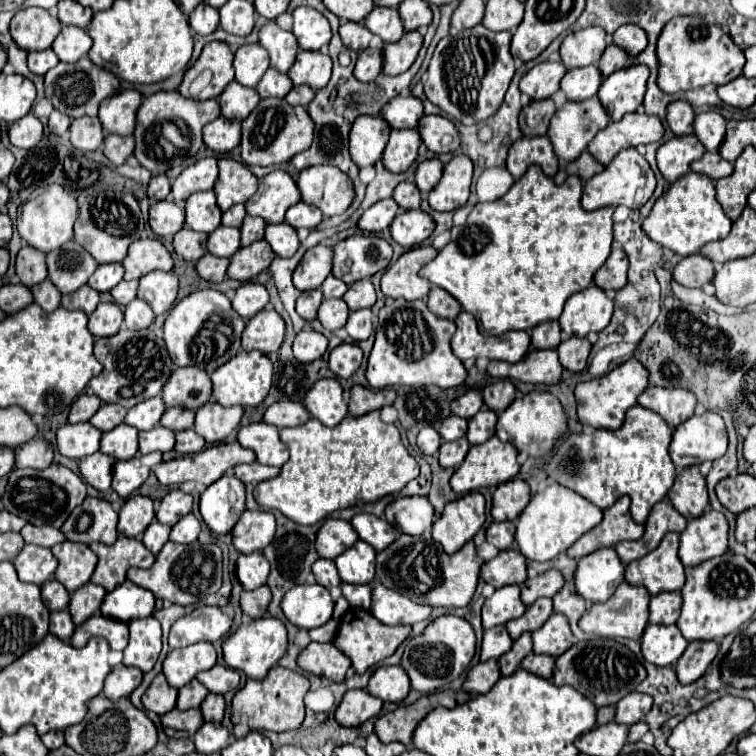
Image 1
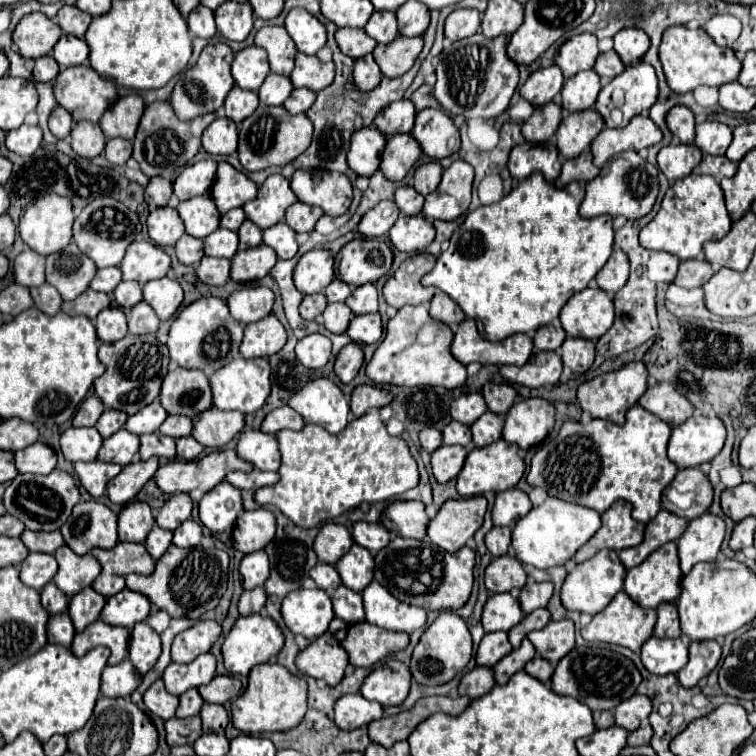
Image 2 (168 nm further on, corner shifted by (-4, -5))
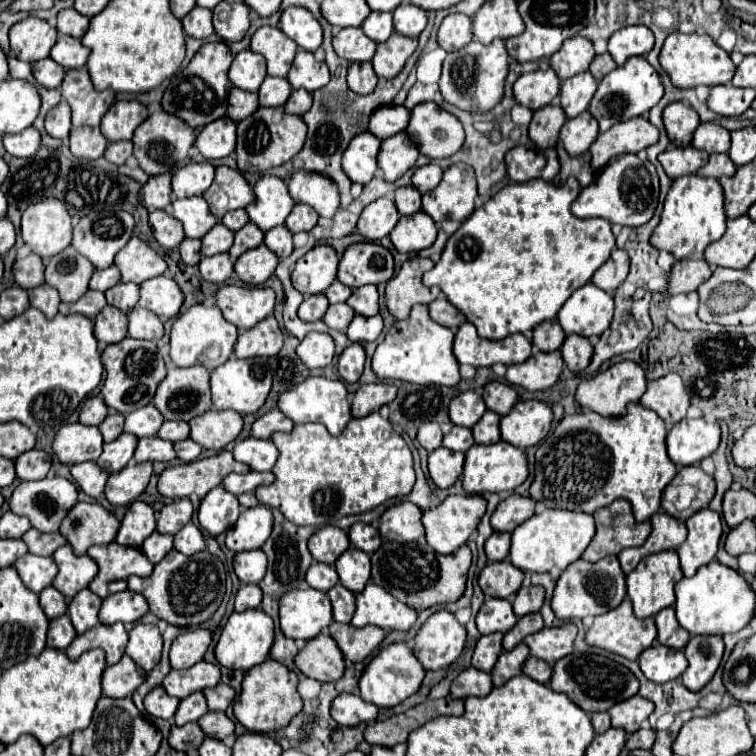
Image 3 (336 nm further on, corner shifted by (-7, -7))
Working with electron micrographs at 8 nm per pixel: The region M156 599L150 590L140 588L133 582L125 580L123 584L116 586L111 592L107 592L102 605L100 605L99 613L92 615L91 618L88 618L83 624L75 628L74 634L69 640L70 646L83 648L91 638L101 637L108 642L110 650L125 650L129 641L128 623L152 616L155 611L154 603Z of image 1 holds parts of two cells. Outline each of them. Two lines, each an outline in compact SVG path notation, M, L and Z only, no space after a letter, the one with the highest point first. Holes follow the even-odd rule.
M125 580L114 590L107 592L100 605L99 613L106 618L129 623L152 616L156 599L150 590L140 588L133 582Z
M96 613L83 624L76 627L70 637L70 646L83 648L93 637L101 637L108 642L110 650L125 650L129 641L128 623L106 618Z

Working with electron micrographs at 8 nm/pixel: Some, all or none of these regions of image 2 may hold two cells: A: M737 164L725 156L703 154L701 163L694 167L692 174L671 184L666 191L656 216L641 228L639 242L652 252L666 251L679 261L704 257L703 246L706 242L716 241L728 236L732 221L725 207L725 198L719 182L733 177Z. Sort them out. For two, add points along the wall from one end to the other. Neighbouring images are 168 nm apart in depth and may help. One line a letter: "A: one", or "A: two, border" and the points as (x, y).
A: two, border (693, 171), (695, 174), (713, 176), (718, 182)

